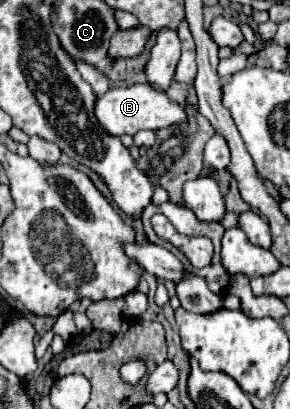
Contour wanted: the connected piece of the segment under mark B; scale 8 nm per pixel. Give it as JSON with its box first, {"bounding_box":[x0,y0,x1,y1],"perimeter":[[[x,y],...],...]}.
{"bounding_box":[95,83,185,135],"perimeter":[[[149,83],[143,85],[131,85],[131,87],[111,87],[103,97],[95,99],[95,115],[99,119],[99,125],[115,135],[135,135],[141,129],[161,129],[173,123],[183,121],[185,111],[181,103],[173,103],[169,101],[169,97],[161,91],[155,91]]]}

